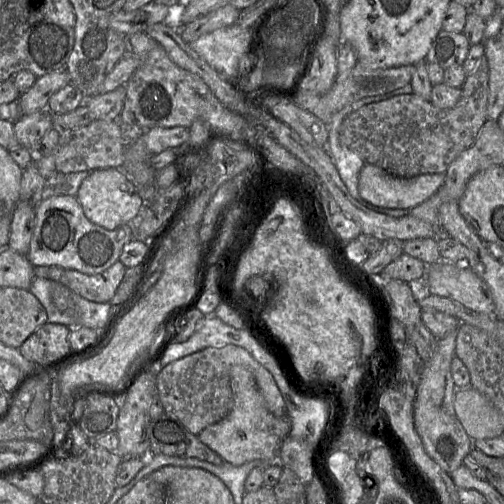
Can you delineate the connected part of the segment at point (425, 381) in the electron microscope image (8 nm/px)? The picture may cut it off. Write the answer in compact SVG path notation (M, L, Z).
M457 329L436 341L431 358L423 364L413 404L415 430L426 453L448 473L462 465L463 459L469 455L474 445L474 441L466 433L454 410L453 400L458 388L452 378L451 362L455 357L456 338Z

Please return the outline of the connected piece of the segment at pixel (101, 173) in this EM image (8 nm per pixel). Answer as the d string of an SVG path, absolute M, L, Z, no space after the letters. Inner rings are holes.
M104 168L93 170L82 181L76 198L85 216L94 224L107 230L115 230L135 219L144 209L144 200L122 169Z

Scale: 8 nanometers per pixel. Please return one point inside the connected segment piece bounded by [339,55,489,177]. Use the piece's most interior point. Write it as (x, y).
(406, 135)

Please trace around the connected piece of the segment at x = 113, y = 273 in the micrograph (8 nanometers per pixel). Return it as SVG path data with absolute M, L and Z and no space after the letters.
M118 260L99 274L88 275L58 266L35 266L34 274L38 278L59 282L87 300L104 303L115 295L126 269Z

